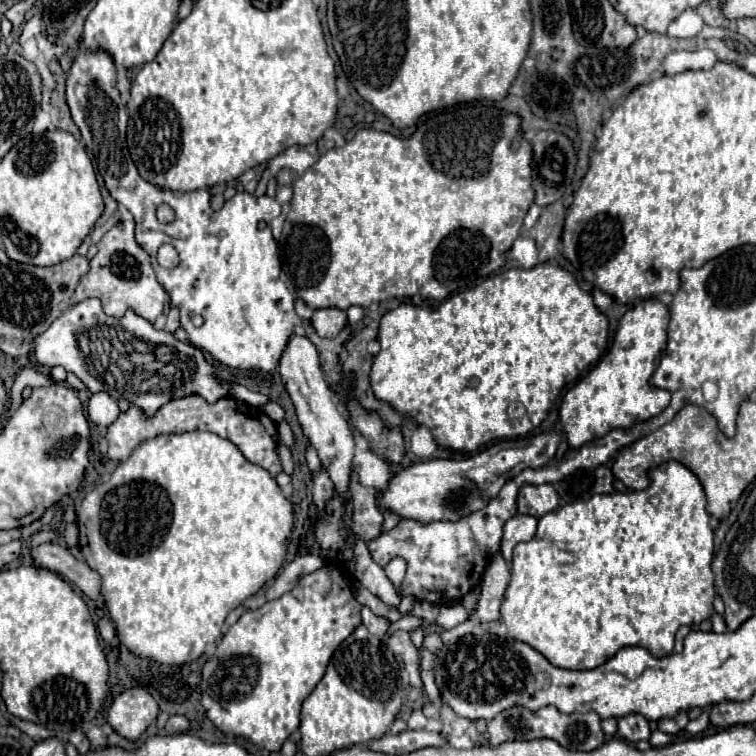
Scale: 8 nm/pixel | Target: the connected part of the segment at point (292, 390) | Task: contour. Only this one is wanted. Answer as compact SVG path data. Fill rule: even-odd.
M293 333L285 345L285 351L281 353L279 373L281 373L283 385L287 387L291 399L293 399L293 405L297 409L297 419L303 427L303 433L309 437L311 445L317 449L319 459L325 465L325 469L329 469L329 475L331 475L331 481L335 483L337 493L347 497L347 511L349 511L351 501L349 501L347 485L349 485L349 475L351 475L351 465L353 465L355 441L353 441L353 433L351 433L347 419L337 411L337 405L333 401L335 395L323 377L315 345L307 337Z

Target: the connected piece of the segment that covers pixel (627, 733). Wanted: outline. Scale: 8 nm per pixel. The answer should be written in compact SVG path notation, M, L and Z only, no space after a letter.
M631 713L631 715L625 715L625 717L617 719L617 733L627 741L637 743L641 739L649 739L651 729L649 729L649 723L643 715Z

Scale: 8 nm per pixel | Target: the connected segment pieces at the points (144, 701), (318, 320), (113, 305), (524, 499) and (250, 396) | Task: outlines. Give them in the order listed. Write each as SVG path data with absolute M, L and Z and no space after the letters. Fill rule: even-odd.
M133 687L115 697L107 721L119 735L135 741L149 727L149 723L157 719L157 715L157 701L143 687Z
M317 309L311 317L311 325L319 337L335 337L347 323L347 315L341 309Z
M119 221L113 229L109 229L101 241L97 243L97 255L91 259L91 269L79 281L75 289L73 301L83 301L89 297L97 297L103 303L105 313L111 317L121 317L125 309L133 309L141 313L147 321L155 321L157 315L163 313L165 303L169 301L167 291L159 285L155 271L151 267L149 255L139 247L135 241L135 223L133 221Z
M523 485L517 495L517 511L533 517L543 517L559 507L559 497L551 485Z
M237 382L232 383L231 395L251 407L261 406L269 401L269 397L261 392L251 390Z

